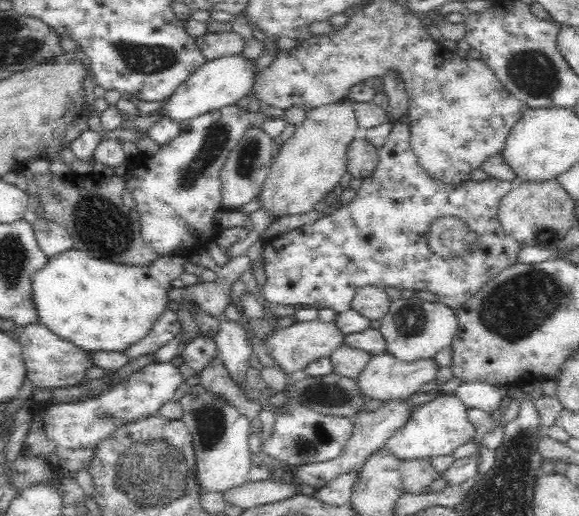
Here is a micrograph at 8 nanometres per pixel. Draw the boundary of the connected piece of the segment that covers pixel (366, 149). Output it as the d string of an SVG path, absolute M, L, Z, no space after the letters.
M362 134L350 141L346 153L347 172L350 173L356 184L374 173L379 163L377 149Z

